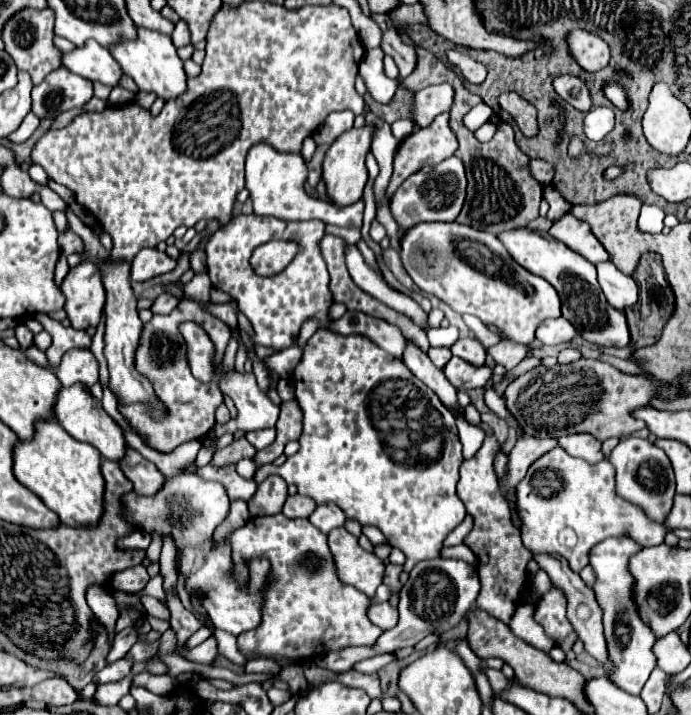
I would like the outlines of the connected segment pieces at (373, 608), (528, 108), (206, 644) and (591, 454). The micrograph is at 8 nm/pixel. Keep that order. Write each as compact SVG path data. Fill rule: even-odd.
M388 602L372 604L368 609L369 620L383 631L392 629L398 623L398 610L391 607Z
M503 93L499 97L499 107L515 119L515 123L519 125L519 129L523 131L525 137L537 135L539 127L537 127L535 107L531 103L527 103L523 97L519 97L517 93Z
M209 637L207 641L203 641L201 645L193 647L193 649L187 649L181 653L185 659L189 661L195 661L195 663L203 663L203 665L211 665L213 659L219 655L217 653L217 641L215 637Z
M579 433L579 435L565 435L559 439L559 445L575 457L581 457L589 463L599 463L603 461L603 453L601 453L601 443L599 439L591 437L589 433Z

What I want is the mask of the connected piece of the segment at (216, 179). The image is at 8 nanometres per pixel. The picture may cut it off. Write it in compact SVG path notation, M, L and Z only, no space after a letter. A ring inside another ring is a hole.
M243 1L239 7L229 7L223 5L219 9L219 13L215 13L215 19L211 19L209 31L207 31L207 55L205 55L205 63L203 63L203 71L189 79L187 83L187 93L179 95L177 99L171 99L165 103L165 107L161 109L161 113L157 117L151 117L151 113L147 109L143 109L137 103L125 103L119 107L107 107L101 113L83 113L79 117L75 117L75 121L71 125L67 125L65 129L53 129L47 131L33 147L31 151L31 161L41 165L45 169L45 173L59 185L65 185L67 189L73 191L75 199L79 205L83 205L89 213L95 215L95 219L101 223L101 227L105 231L111 233L113 237L113 249L111 249L111 257L115 259L125 259L125 261L133 261L133 257L139 253L139 249L145 247L155 247L161 241L167 241L171 237L171 233L185 225L185 227L195 227L197 221L205 219L211 221L215 219L219 223L219 227L227 225L227 221L231 221L233 217L233 205L237 199L237 193L245 187L245 175L243 175L243 165L245 165L245 155L247 151L257 145L257 143L267 143L271 147L275 147L281 153L299 153L303 139L313 135L313 131L325 121L325 117L333 111L343 111L343 109L351 109L355 115L363 115L365 113L365 101L363 97L355 91L355 77L357 77L357 65L365 53L357 31L351 25L351 17L349 11L339 7L339 5L307 5L295 11L285 9L283 5L275 5L275 3L263 3L263 1Z

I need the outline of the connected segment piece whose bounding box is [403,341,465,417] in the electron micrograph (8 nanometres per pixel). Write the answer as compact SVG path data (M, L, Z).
M407 341L407 349L405 349L405 359L403 363L411 369L411 373L421 379L439 399L445 407L455 409L459 415L465 417L465 409L459 405L457 401L457 389L447 381L447 377L443 375L443 371L439 371L427 357L427 353L423 353L421 349L417 349L413 343Z

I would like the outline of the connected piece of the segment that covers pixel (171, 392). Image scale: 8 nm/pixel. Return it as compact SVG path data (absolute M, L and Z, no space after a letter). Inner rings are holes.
M205 273L195 275L193 281L185 285L185 299L177 305L175 311L171 311L169 315L153 315L151 321L143 325L143 333L135 349L135 369L151 381L155 389L155 397L165 409L163 417L155 419L151 415L151 405L139 405L139 403L117 405L121 415L129 421L131 429L145 441L147 447L159 453L169 453L185 441L205 437L215 425L217 407L223 403L223 393L219 389L219 365L221 365L225 347L231 339L231 331L221 319L217 319L205 309L205 305L211 303L209 293L211 293L209 277ZM187 321L197 321L197 325L211 337L215 345L215 357L213 357L215 377L209 383L201 383L191 375L189 361L187 361L187 345L183 345L183 335L179 333L179 325Z

